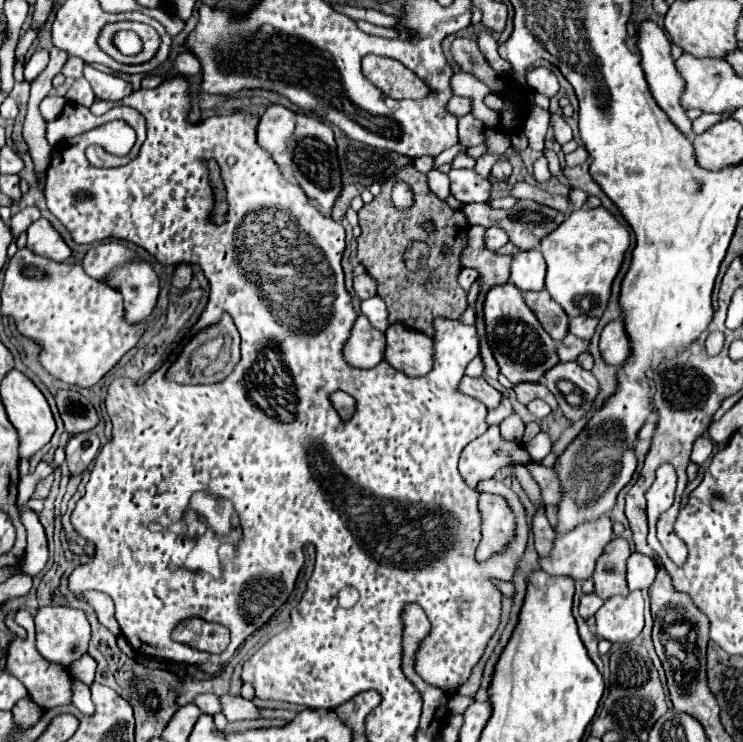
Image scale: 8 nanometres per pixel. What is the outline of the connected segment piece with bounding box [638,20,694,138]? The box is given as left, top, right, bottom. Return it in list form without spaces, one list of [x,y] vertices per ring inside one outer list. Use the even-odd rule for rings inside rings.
[[[646,20],[640,24],[638,28],[638,48],[640,48],[640,54],[642,54],[642,68],[644,68],[644,74],[646,74],[646,80],[648,80],[648,86],[650,86],[650,92],[654,96],[654,100],[658,102],[658,106],[668,114],[668,118],[688,136],[688,138],[694,138],[694,132],[692,132],[692,120],[686,116],[686,110],[682,108],[680,104],[680,96],[684,94],[684,78],[680,76],[676,64],[674,64],[674,58],[670,54],[670,42],[664,34],[662,28],[658,28],[654,22]]]

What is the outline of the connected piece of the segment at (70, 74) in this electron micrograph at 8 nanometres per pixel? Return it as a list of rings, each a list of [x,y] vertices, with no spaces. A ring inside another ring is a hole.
[[[70,56],[62,68],[62,74],[66,78],[80,78],[82,76],[82,68],[84,68],[84,60],[76,58],[76,56]]]

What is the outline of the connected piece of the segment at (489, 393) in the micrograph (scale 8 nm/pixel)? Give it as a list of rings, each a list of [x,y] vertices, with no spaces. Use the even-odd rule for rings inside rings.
[[[470,378],[470,382],[466,380],[464,388],[466,388],[466,390],[462,390],[464,394],[476,396],[476,398],[478,398],[482,404],[486,404],[488,408],[496,408],[496,406],[500,404],[500,400],[502,400],[502,394],[500,394],[496,388],[492,388],[484,378]]]

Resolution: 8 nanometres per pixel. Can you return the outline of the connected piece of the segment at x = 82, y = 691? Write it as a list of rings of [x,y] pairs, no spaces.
[[[72,680],[72,684],[74,684],[74,700],[72,700],[72,704],[82,712],[82,714],[92,714],[94,712],[94,704],[92,704],[92,700],[90,700],[90,688],[86,686],[86,684],[82,684],[80,680]]]

